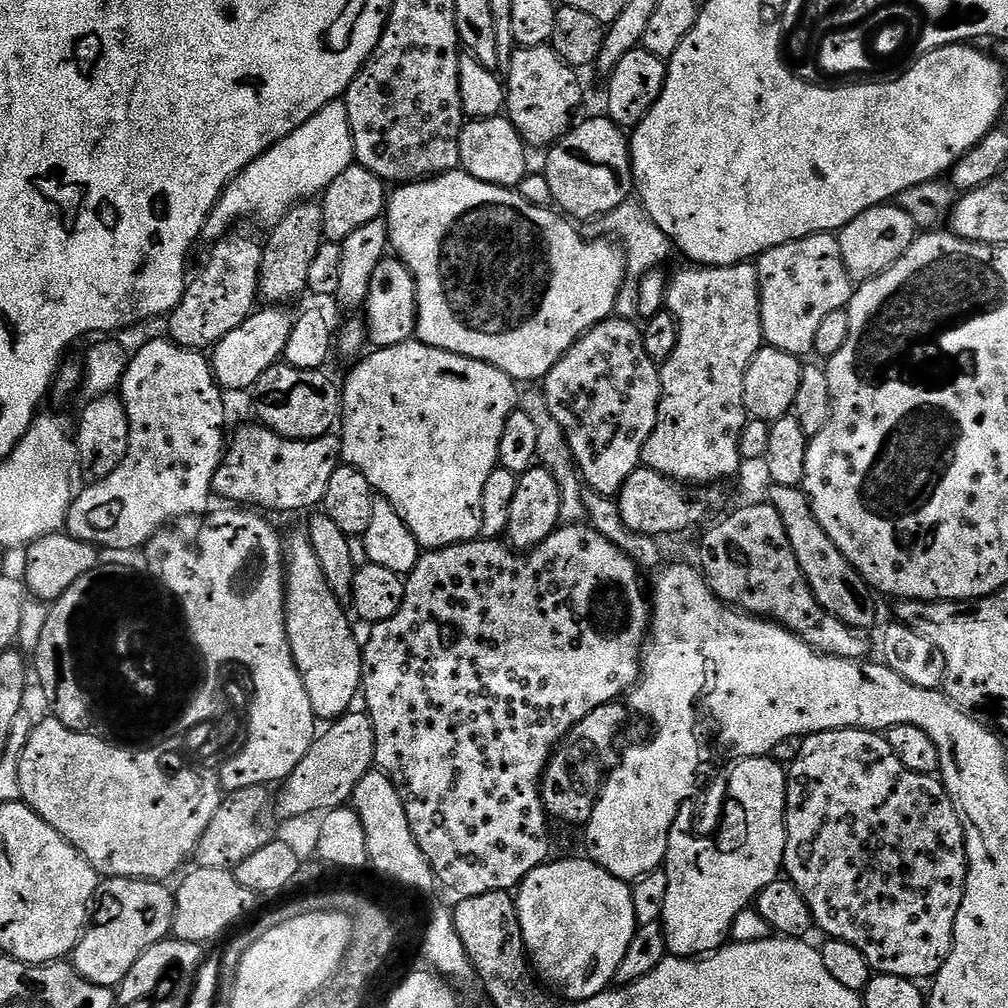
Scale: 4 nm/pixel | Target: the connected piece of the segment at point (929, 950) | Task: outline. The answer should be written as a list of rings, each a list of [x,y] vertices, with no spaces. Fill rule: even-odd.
[[[839,728],[833,732],[814,732],[803,737],[800,752],[787,769],[788,773],[788,833],[786,834],[786,850],[784,851],[784,867],[787,879],[806,898],[806,906],[810,906],[813,925],[821,928],[825,937],[834,940],[845,940],[850,946],[858,946],[862,954],[866,954],[866,962],[870,962],[873,973],[881,976],[901,976],[907,980],[919,981],[920,976],[935,978],[942,970],[946,958],[952,949],[954,938],[954,922],[958,918],[958,910],[962,906],[968,859],[966,858],[966,842],[962,822],[954,810],[948,791],[935,775],[923,776],[914,770],[906,770],[902,762],[898,762],[898,754],[890,750],[887,739],[883,735],[866,732],[862,728]]]

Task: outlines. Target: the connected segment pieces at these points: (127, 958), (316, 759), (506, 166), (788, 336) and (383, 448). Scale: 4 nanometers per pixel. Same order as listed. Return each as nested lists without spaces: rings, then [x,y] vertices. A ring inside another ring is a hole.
[[[114,876],[99,881],[94,897],[94,911],[90,923],[76,943],[70,963],[84,980],[99,988],[115,989],[132,974],[138,958],[150,946],[169,939],[174,922],[176,897],[171,887],[154,880],[131,880],[128,876]]]
[[[357,710],[349,711],[347,716],[342,716],[331,726],[325,727],[328,729],[326,729],[325,732],[323,729],[322,734],[317,735],[316,741],[310,746],[310,750],[306,750],[306,758],[302,758],[302,762],[298,762],[298,766],[294,766],[294,770],[288,775],[288,779],[279,785],[278,791],[280,791],[280,793],[278,793],[277,796],[275,793],[274,796],[274,812],[276,808],[276,812],[279,815],[278,817],[281,821],[292,818],[301,818],[303,815],[325,814],[330,811],[334,811],[336,808],[345,807],[345,805],[351,801],[352,795],[354,794],[354,786],[358,786],[358,782],[362,782],[362,778],[366,775],[366,773],[373,771],[374,761],[376,759],[376,743],[374,742],[372,719],[368,717],[367,711],[356,711]]]
[[[504,114],[485,120],[468,120],[460,131],[460,168],[474,178],[499,188],[519,189],[530,172],[527,151],[529,149],[518,130]]]
[[[819,232],[817,236],[807,236],[789,244],[774,246],[774,250],[763,252],[755,261],[755,265],[760,283],[760,313],[764,344],[791,356],[807,357],[807,352],[811,353],[814,349],[814,338],[822,326],[822,321],[829,314],[845,311],[852,301],[854,281],[848,277],[848,271],[842,262],[839,239],[827,232]]]
[[[416,338],[398,346],[369,351],[363,359],[356,363],[360,362],[361,364],[353,366],[352,373],[345,378],[344,384],[342,380],[342,419],[338,424],[338,435],[343,463],[349,468],[357,468],[359,472],[366,474],[366,482],[370,482],[372,491],[376,493],[377,497],[388,500],[390,506],[394,506],[394,510],[398,510],[398,518],[402,518],[402,522],[406,522],[410,534],[414,534],[421,549],[445,548],[481,539],[482,489],[486,486],[486,478],[490,478],[492,471],[499,465],[502,430],[506,430],[506,422],[510,418],[510,414],[517,411],[518,408],[517,381],[510,379],[505,372],[486,362],[431,348],[428,344],[420,343]]]

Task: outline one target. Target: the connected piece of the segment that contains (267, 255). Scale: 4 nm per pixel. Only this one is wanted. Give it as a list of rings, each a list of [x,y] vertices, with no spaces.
[[[301,202],[275,221],[272,233],[264,244],[260,267],[259,299],[268,306],[288,306],[291,300],[308,292],[307,274],[310,261],[322,243],[322,206],[319,202]]]

